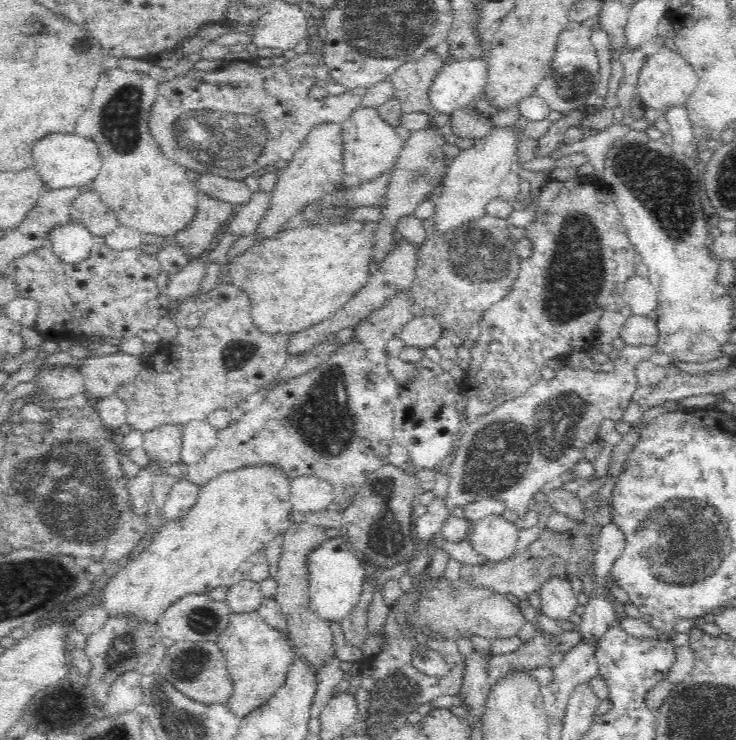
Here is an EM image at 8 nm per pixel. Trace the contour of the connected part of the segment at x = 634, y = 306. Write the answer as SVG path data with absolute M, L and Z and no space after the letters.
M634 275L626 281L623 299L626 300L627 312L636 316L647 317L658 308L658 297L654 285L648 276Z

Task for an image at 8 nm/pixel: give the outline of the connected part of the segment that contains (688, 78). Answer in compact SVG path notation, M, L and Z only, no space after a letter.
M660 47L656 54L648 55L645 64L642 65L637 80L637 95L642 99L644 108L650 107L664 112L672 106L685 106L698 84L698 76L694 68L680 53L672 52L670 48Z

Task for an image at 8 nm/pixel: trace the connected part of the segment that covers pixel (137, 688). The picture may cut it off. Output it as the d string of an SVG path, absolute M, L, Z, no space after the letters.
M135 670L125 672L114 680L106 702L106 710L115 716L142 708L143 690L140 681L141 675Z

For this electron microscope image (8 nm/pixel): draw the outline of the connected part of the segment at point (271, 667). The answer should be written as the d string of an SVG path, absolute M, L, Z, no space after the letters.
M258 611L233 613L226 630L217 638L232 679L233 693L228 708L241 720L254 709L264 706L285 683L290 665L295 660L294 645L288 635L269 627Z

